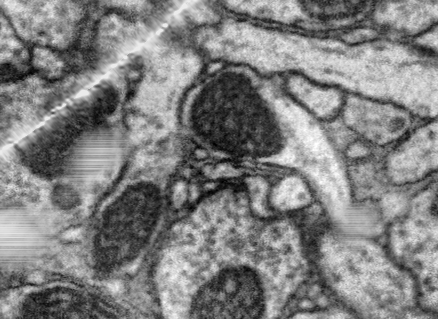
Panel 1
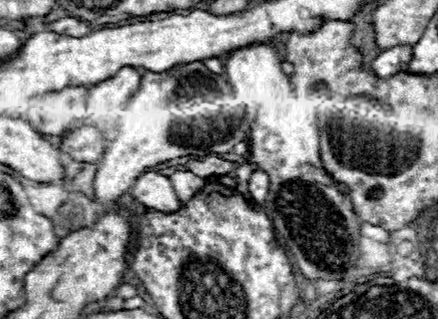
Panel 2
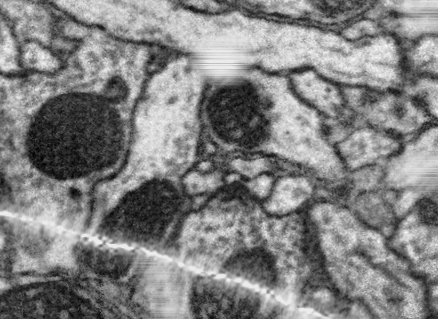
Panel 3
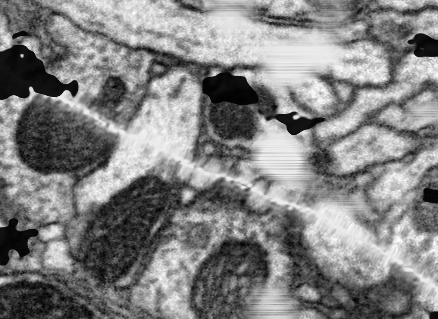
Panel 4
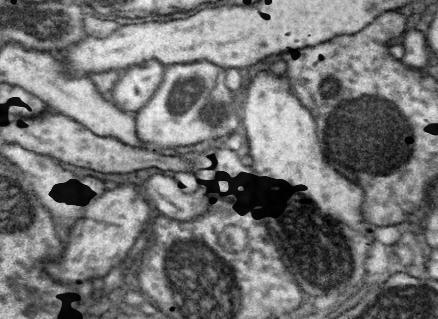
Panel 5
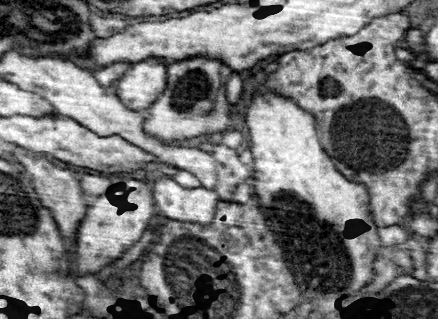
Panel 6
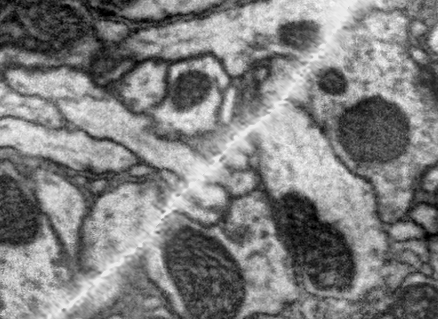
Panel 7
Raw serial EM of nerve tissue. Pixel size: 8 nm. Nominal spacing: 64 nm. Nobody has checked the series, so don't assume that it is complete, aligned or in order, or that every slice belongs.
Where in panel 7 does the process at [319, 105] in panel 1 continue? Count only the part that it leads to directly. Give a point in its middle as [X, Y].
[146, 86]

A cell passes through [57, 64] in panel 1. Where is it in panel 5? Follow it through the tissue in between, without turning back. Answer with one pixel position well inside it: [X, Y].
[417, 56]

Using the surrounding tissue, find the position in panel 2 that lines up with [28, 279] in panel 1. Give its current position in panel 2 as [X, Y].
[411, 275]

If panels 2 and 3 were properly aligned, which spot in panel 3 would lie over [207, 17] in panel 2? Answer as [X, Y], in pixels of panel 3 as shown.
[228, 20]

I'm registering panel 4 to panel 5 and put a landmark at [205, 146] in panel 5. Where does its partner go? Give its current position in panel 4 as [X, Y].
[238, 149]

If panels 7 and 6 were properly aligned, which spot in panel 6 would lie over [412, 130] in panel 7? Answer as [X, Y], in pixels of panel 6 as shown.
[408, 135]

